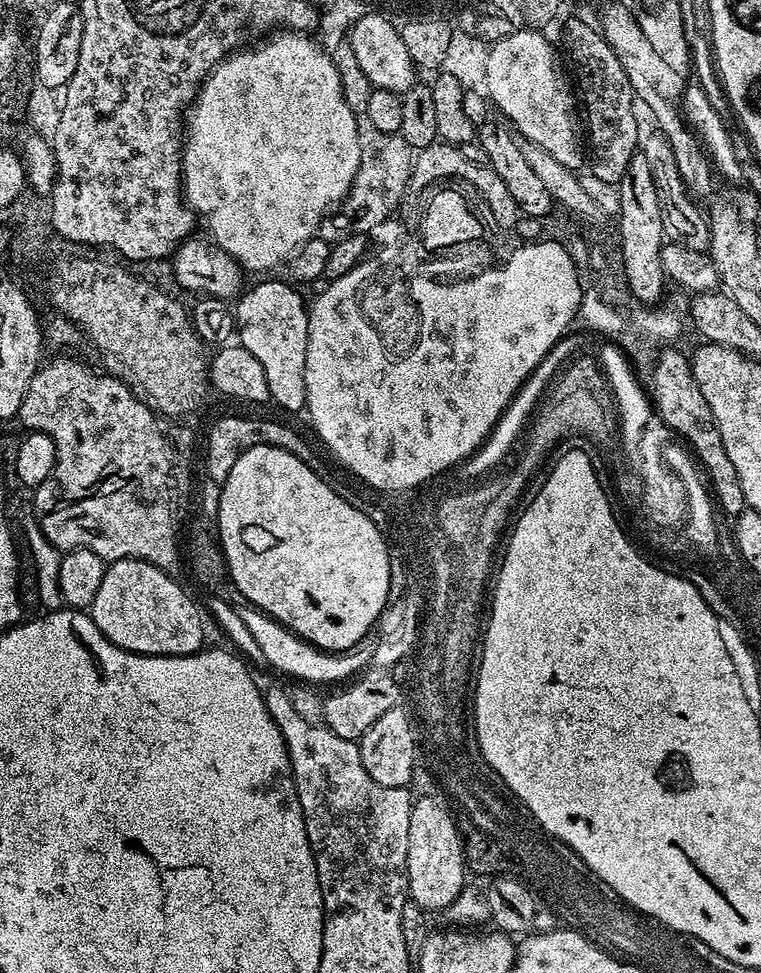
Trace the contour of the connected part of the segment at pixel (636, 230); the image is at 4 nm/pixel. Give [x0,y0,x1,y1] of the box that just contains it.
[618,154,666,306]

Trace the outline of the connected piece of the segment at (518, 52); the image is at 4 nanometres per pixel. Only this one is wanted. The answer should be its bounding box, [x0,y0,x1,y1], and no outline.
[486,30,586,169]

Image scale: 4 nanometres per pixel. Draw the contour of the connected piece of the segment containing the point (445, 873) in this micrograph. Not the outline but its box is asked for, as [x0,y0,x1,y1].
[408,795,466,910]

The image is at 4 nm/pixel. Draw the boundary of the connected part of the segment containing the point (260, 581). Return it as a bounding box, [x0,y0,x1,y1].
[220,444,388,648]

